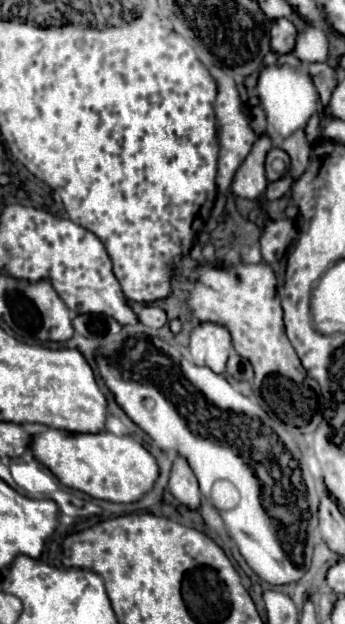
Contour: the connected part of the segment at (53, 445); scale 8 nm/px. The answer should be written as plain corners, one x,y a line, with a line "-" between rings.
50,428
30,440
32,456
44,464
64,486
112,502
136,502
158,478
154,456
130,436
116,436
108,430
96,434
74,434

